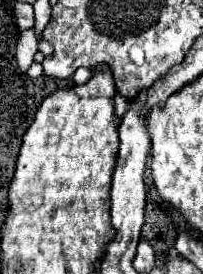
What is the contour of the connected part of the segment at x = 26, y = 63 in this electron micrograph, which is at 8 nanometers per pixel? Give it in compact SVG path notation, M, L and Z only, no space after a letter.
M34 28L19 32L16 43L16 60L20 73L26 74L34 61L34 55L38 51L38 41Z

